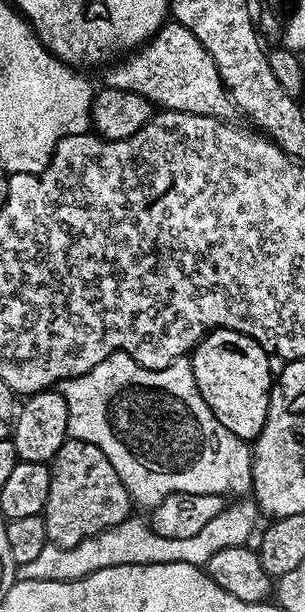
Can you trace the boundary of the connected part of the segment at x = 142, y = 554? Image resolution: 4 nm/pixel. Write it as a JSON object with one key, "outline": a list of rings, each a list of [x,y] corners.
{"outline":[[[133,515],[124,520],[121,525],[116,525],[112,529],[102,531],[90,539],[82,539],[74,547],[58,547],[48,544],[42,547],[42,551],[30,563],[22,563],[16,566],[17,581],[77,581],[94,571],[102,571],[106,567],[118,567],[119,565],[153,565],[154,563],[174,563],[174,552],[177,548],[177,541],[166,539],[162,535],[155,533],[151,524],[144,521],[139,515]]]}

